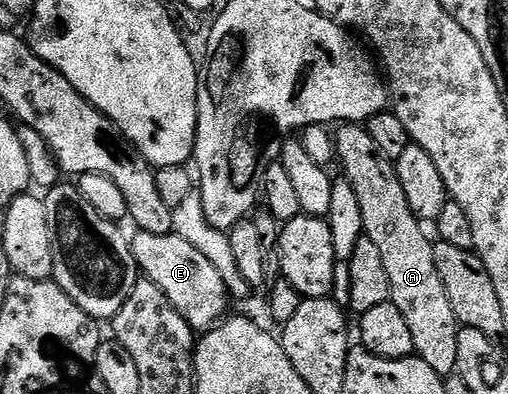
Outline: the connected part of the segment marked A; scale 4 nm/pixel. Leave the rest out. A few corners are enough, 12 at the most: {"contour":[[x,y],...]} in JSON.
{"contour":[[367,126],[337,131],[415,358],[447,377],[458,333],[433,240]]}

